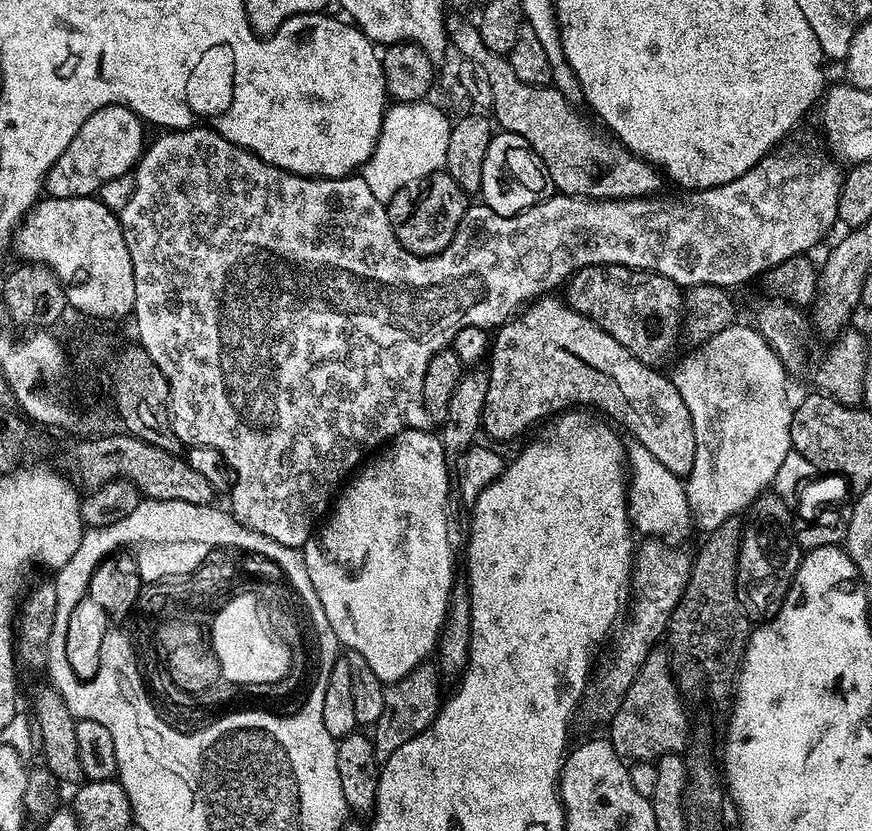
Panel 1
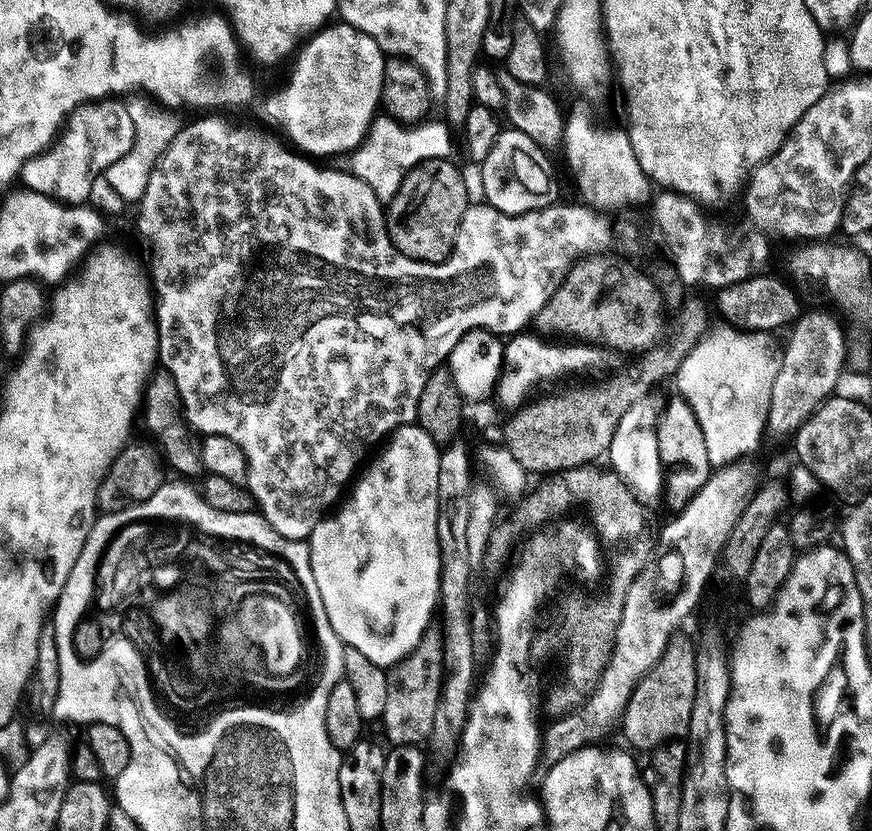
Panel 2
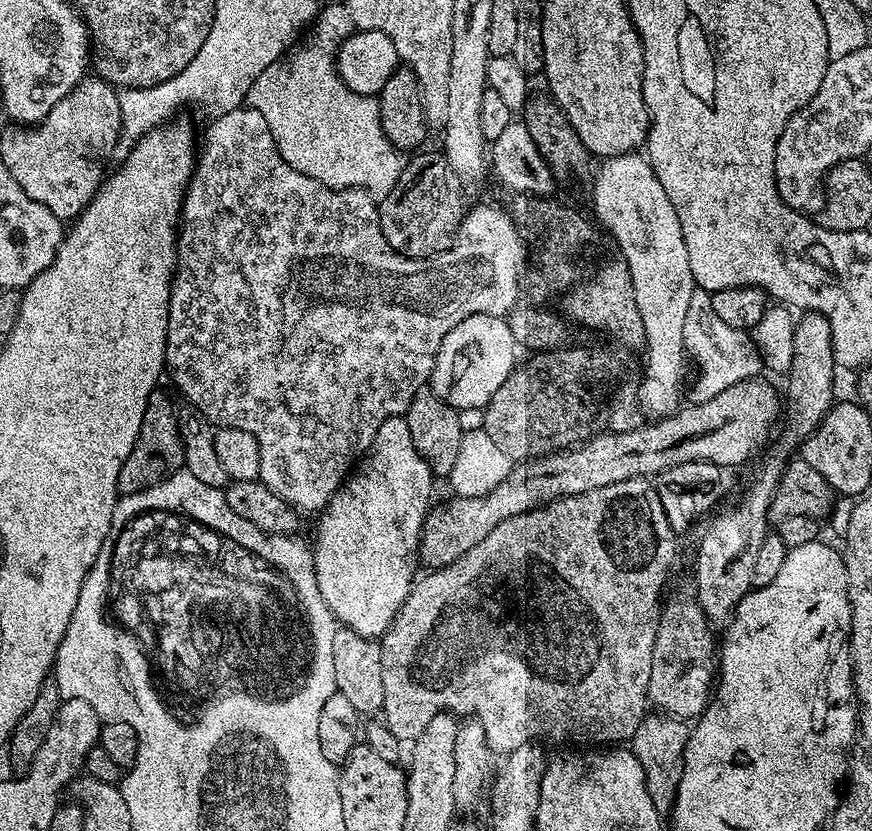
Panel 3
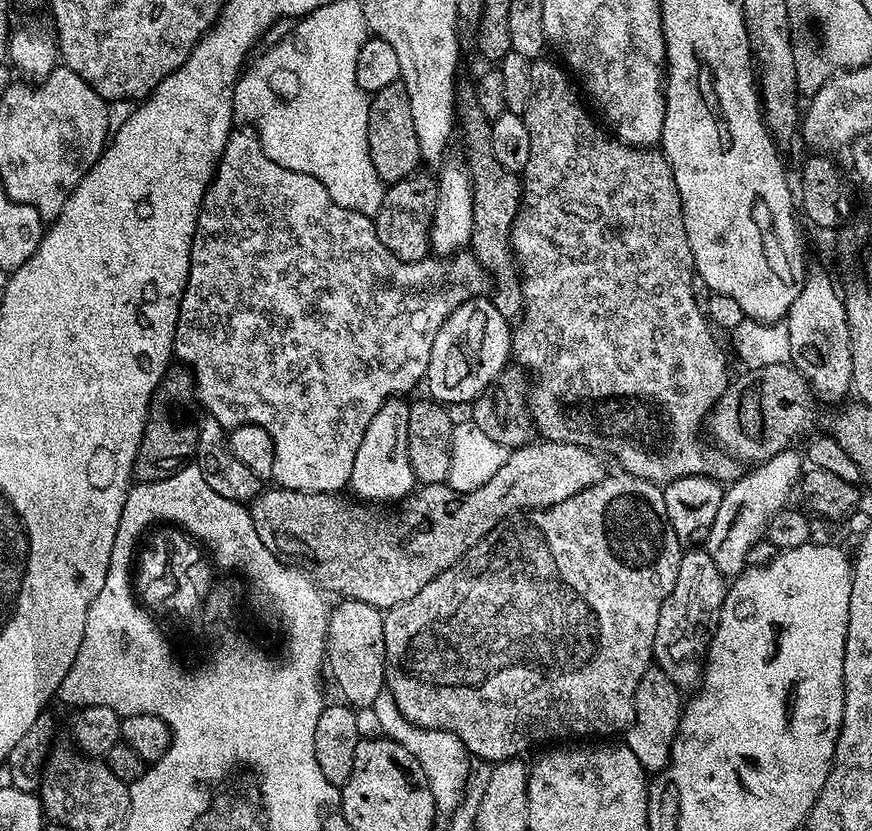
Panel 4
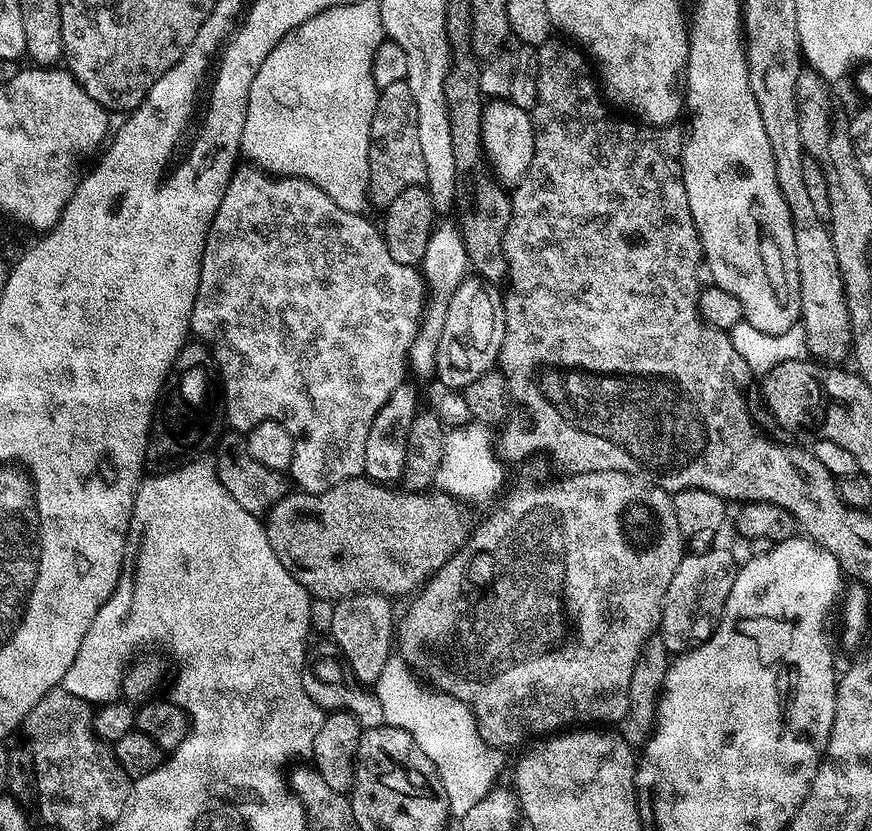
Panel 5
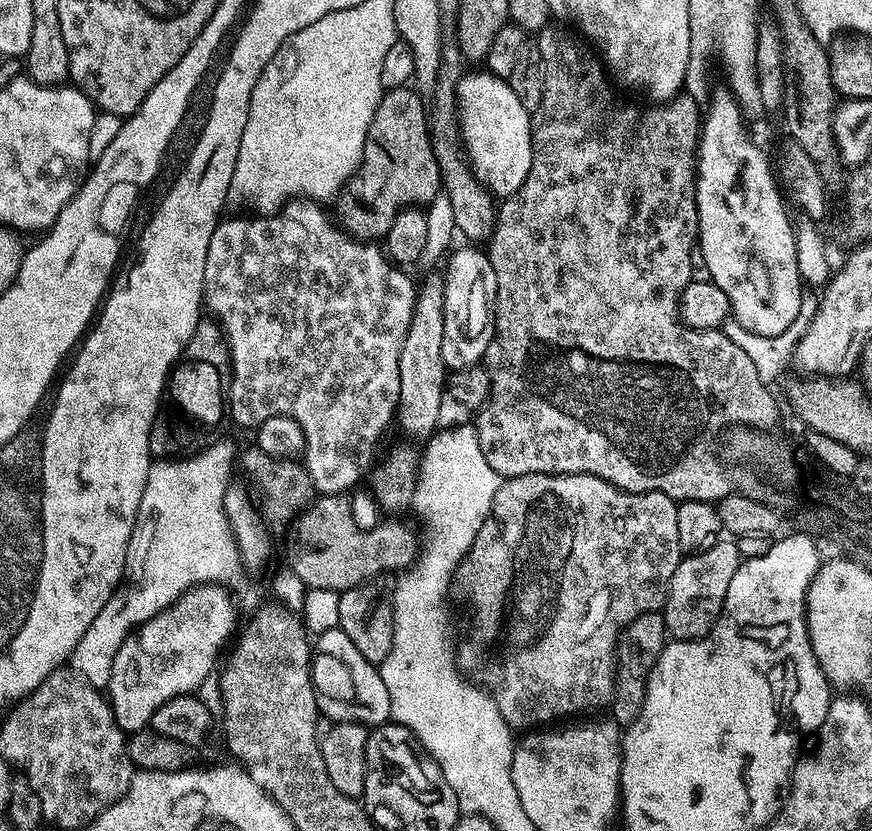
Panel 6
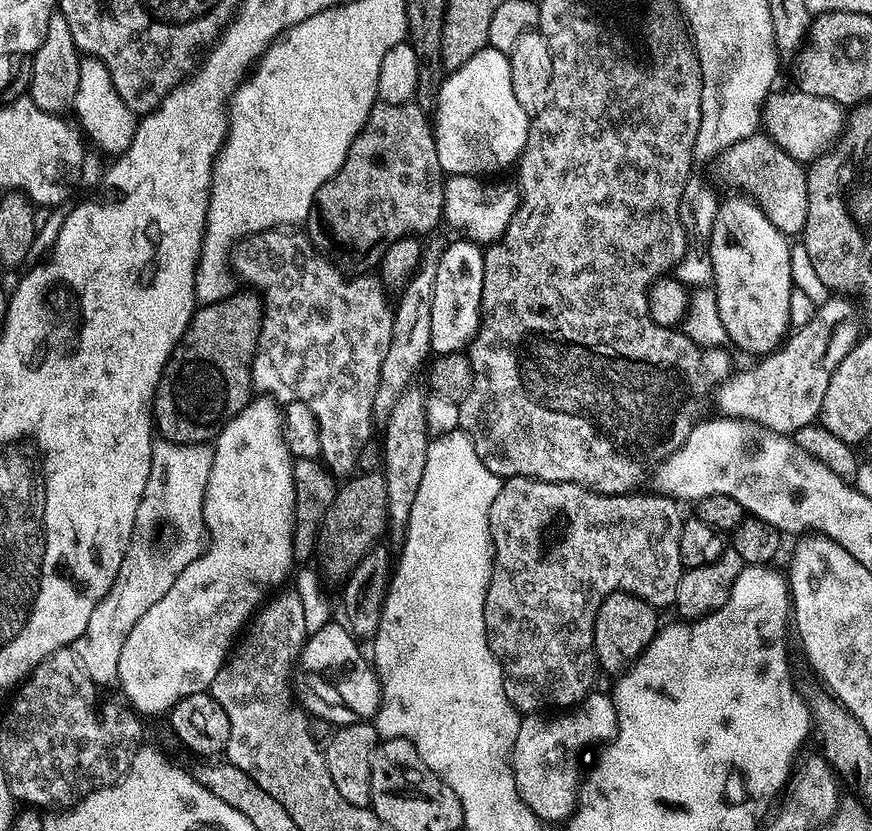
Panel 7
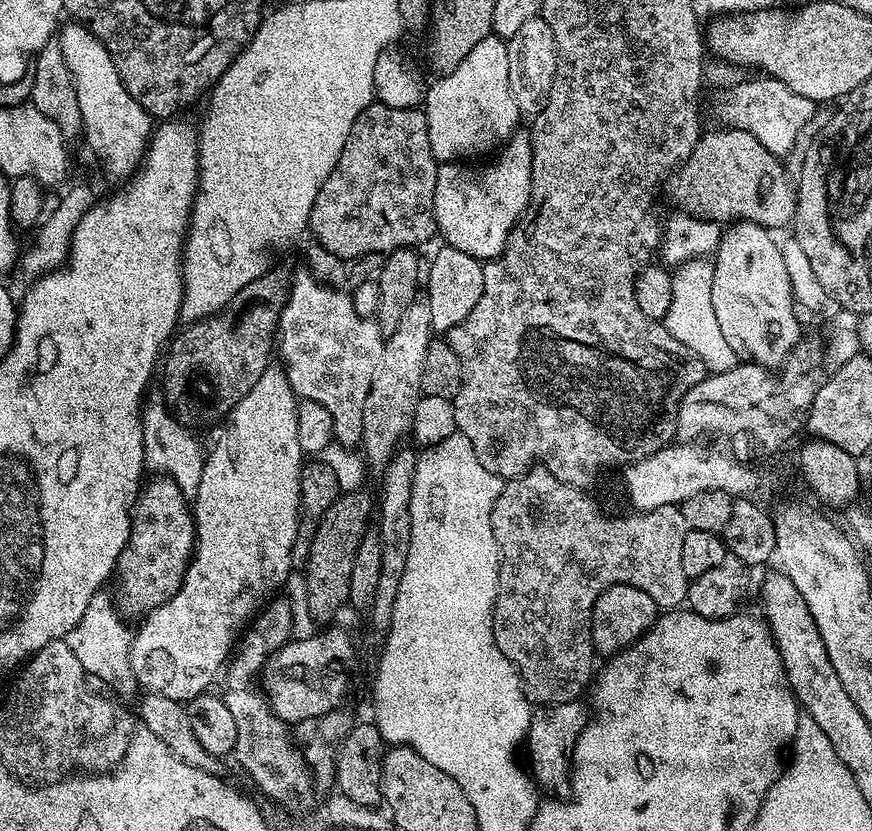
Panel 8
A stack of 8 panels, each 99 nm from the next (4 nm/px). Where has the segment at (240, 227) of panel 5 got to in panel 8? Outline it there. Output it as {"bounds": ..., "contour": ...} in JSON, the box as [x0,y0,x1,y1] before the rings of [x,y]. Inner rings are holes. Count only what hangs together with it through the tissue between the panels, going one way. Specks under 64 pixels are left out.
{"bounds":[278,270,385,446],"contour":[[[303,270],[291,277],[288,300],[280,310],[278,329],[278,356],[284,359],[283,371],[288,373],[292,391],[300,400],[317,400],[332,415],[332,434],[341,445],[356,446],[361,443],[363,403],[370,391],[374,370],[382,359],[385,333],[379,323],[368,316],[363,316],[356,309],[347,291],[331,287]]]}

